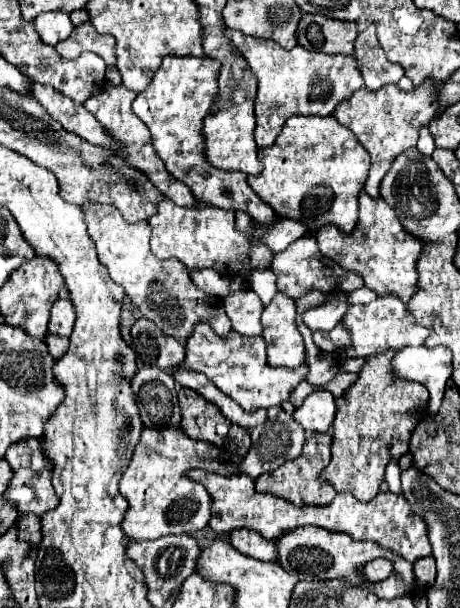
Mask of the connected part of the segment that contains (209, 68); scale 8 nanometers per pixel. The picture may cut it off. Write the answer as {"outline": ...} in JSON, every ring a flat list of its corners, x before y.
{"outline":[[164,57,162,65,154,73,150,87,146,87,132,103,134,113,144,121,152,133,152,145,166,165,166,171,190,187,198,203,214,205,220,209,244,211,254,219,254,225,270,229,278,215,268,203,264,203,252,187,246,183,246,173,242,171,222,171,210,167,202,159,202,119,208,113,212,99,218,91,218,71,220,63,210,57]]}

